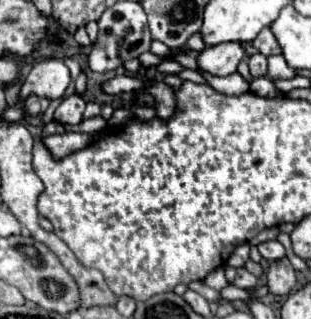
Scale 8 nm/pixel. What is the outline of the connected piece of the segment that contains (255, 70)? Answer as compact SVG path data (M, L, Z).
M263 54L249 56L249 70L251 70L253 78L265 76L267 74L267 56L263 56Z

